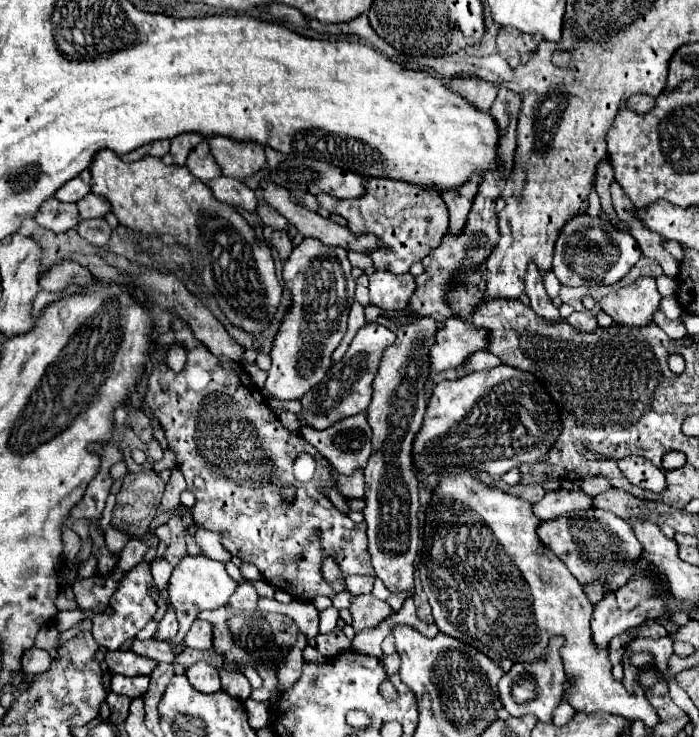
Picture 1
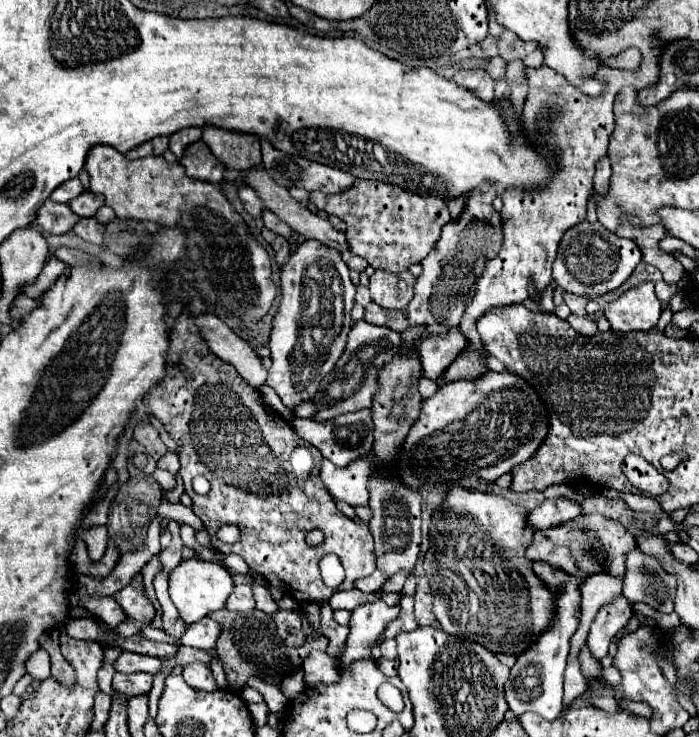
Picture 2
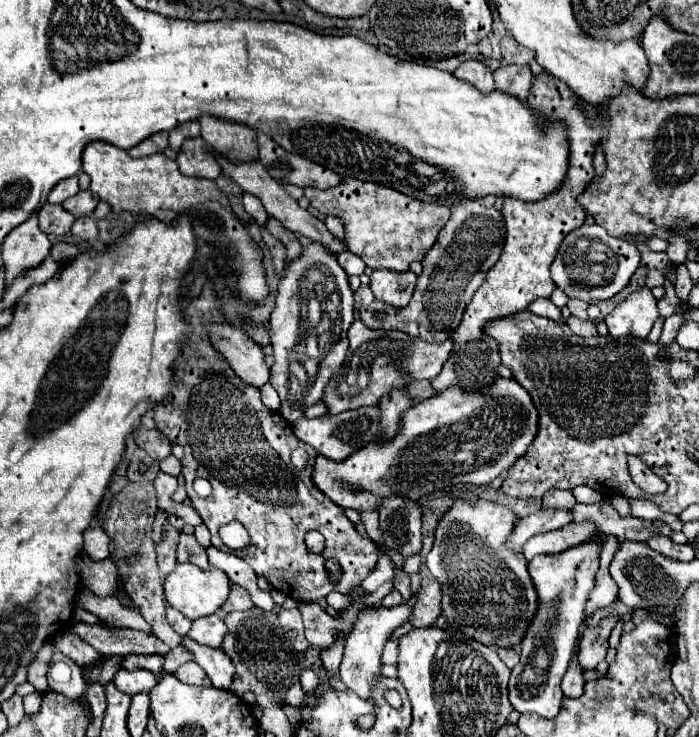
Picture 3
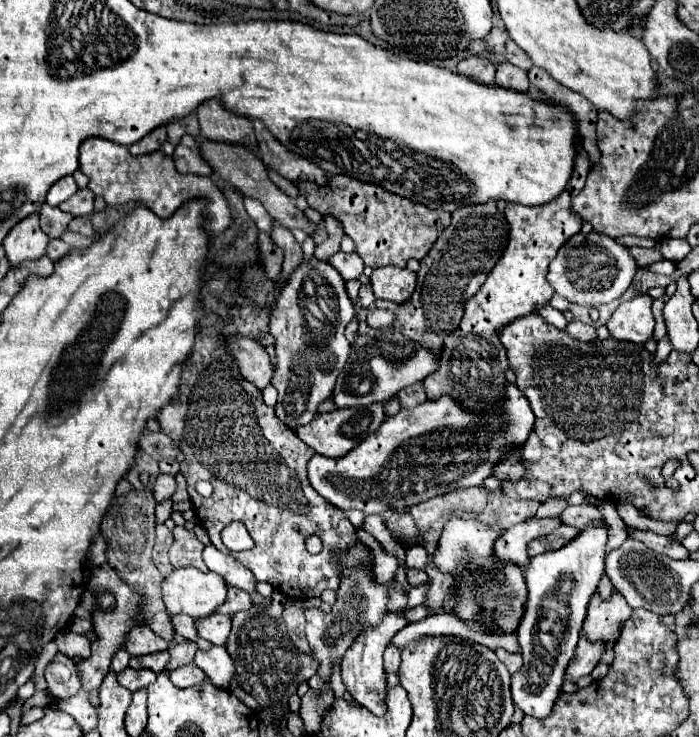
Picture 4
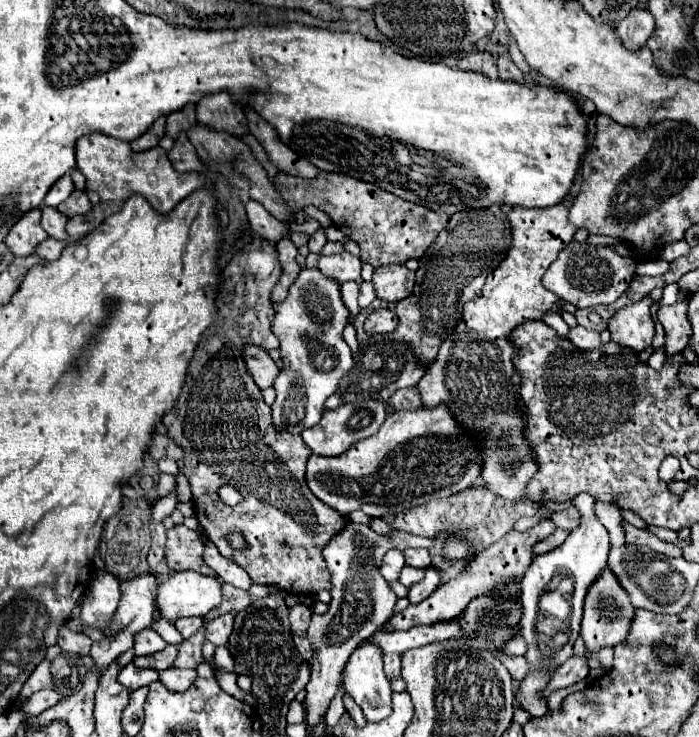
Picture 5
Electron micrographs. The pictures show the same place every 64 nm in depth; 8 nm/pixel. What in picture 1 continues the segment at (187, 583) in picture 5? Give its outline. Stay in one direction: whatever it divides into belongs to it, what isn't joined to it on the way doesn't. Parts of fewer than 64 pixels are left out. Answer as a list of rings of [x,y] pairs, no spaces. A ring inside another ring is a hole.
[[[184,556],[180,560],[180,564],[174,568],[174,572],[170,576],[170,584],[168,584],[170,604],[174,606],[178,624],[180,624],[180,632],[171,642],[176,644],[183,642],[186,630],[192,626],[192,622],[198,618],[198,614],[204,610],[216,610],[216,608],[226,606],[228,598],[232,596],[234,590],[236,590],[236,582],[226,572],[222,562],[210,560],[206,556]]]

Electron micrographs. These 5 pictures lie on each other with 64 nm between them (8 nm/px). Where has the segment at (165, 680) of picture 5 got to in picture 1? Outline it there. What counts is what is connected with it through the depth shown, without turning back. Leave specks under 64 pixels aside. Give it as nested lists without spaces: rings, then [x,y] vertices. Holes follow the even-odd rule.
[[[196,662],[192,666],[186,668],[186,676],[188,676],[188,682],[200,690],[200,692],[206,692],[206,694],[212,694],[212,692],[218,692],[220,690],[220,678],[218,678],[218,670],[206,662]]]

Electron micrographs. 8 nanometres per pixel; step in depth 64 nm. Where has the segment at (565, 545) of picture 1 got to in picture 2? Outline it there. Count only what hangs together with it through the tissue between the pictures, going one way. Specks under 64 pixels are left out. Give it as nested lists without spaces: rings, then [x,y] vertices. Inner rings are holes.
[[[590,514],[590,516],[576,516],[574,520],[570,520],[562,526],[556,526],[556,528],[534,532],[532,546],[526,548],[526,558],[528,560],[546,560],[548,564],[560,566],[574,574],[574,570],[584,566],[586,554],[588,554],[588,574],[596,574],[606,568],[610,574],[622,578],[624,556],[634,546],[636,546],[634,538],[620,524],[608,520],[600,514]]]

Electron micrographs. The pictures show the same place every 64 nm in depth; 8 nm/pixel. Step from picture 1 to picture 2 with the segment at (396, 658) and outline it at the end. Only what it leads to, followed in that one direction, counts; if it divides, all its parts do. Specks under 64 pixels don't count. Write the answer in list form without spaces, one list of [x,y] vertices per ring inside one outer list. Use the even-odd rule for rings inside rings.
[[[381,657],[379,660],[377,660],[377,665],[380,671],[387,677],[395,676],[398,673],[398,659],[386,660]]]

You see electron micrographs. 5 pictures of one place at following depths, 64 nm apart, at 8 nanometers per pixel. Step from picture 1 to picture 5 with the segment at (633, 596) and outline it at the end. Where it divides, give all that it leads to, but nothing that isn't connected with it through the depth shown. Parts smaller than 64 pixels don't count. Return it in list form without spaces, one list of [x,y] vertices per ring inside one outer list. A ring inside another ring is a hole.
[[[568,658],[550,678],[550,682],[544,686],[542,690],[542,698],[548,698],[554,690],[560,688],[568,688],[580,680],[584,680],[588,676],[588,664],[584,658]]]

